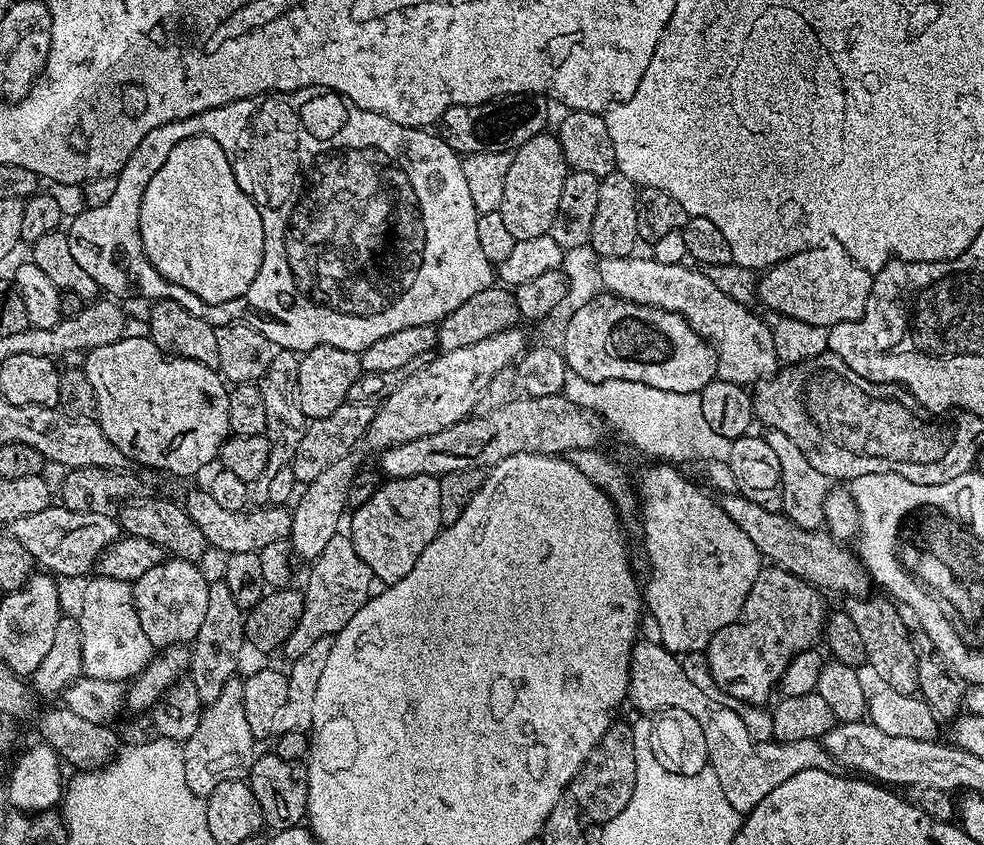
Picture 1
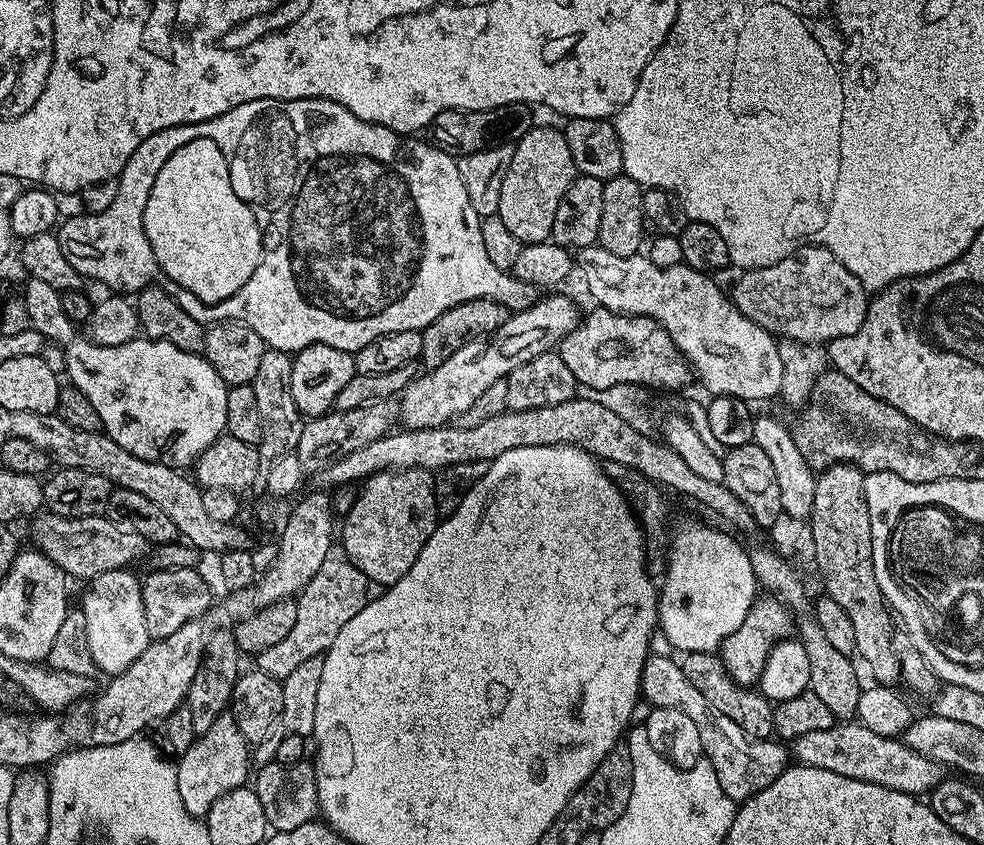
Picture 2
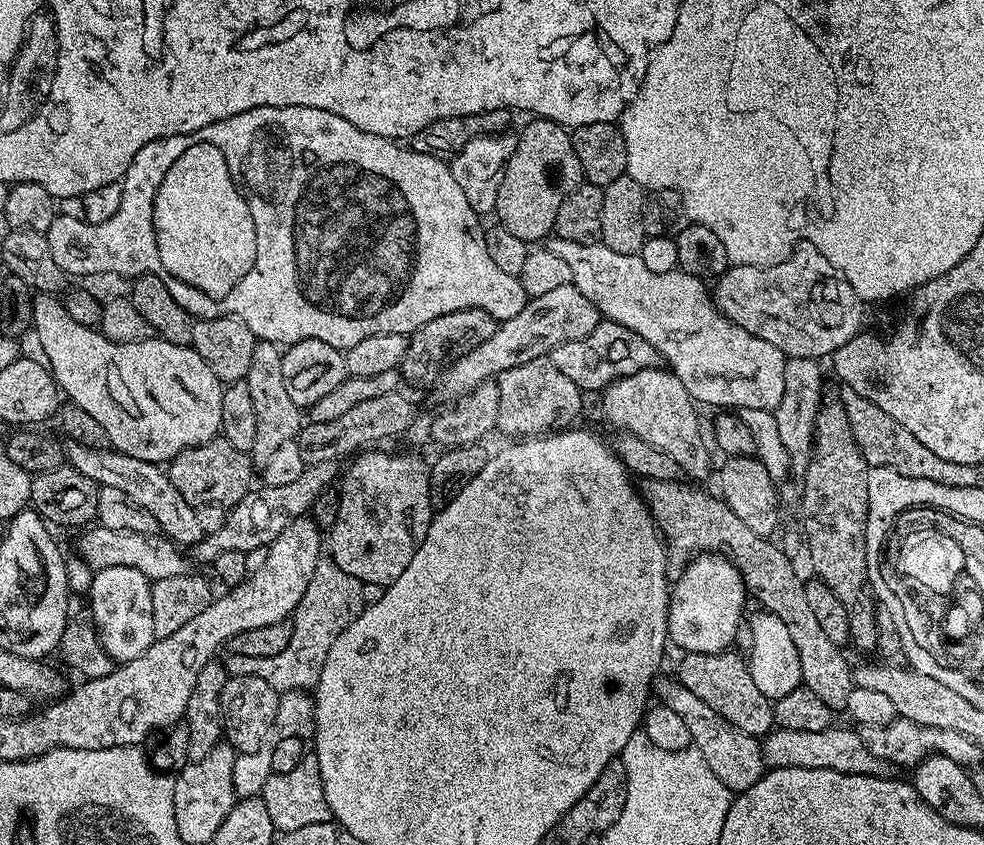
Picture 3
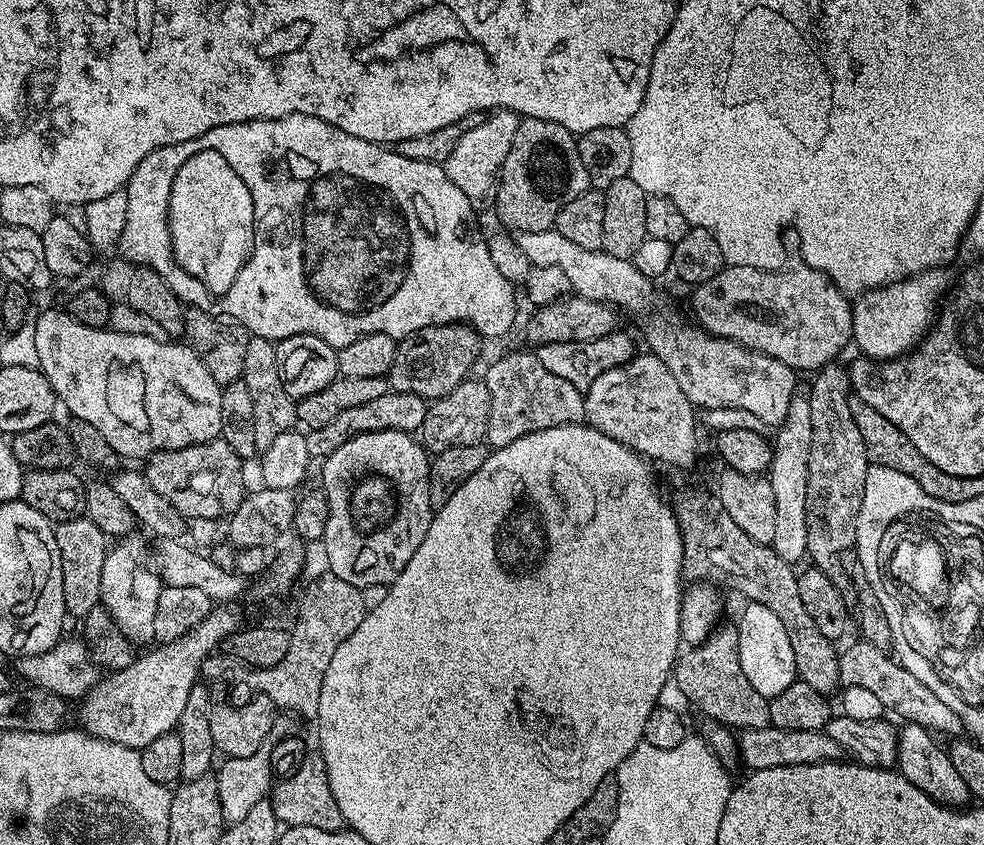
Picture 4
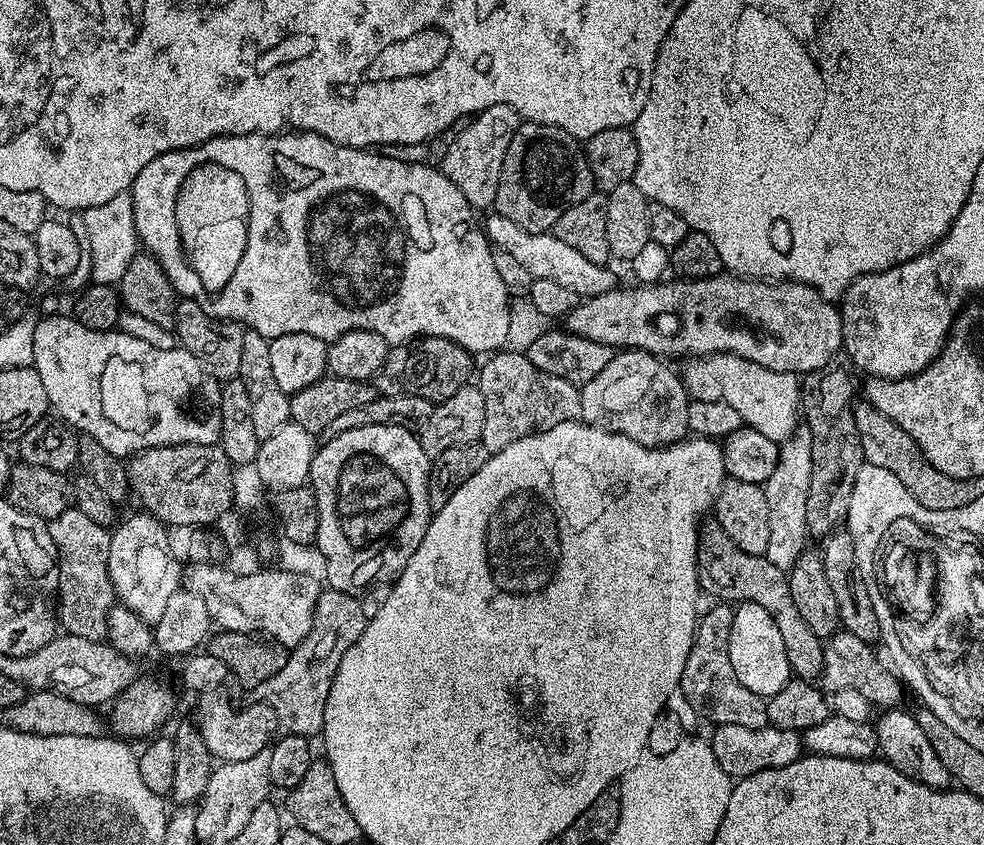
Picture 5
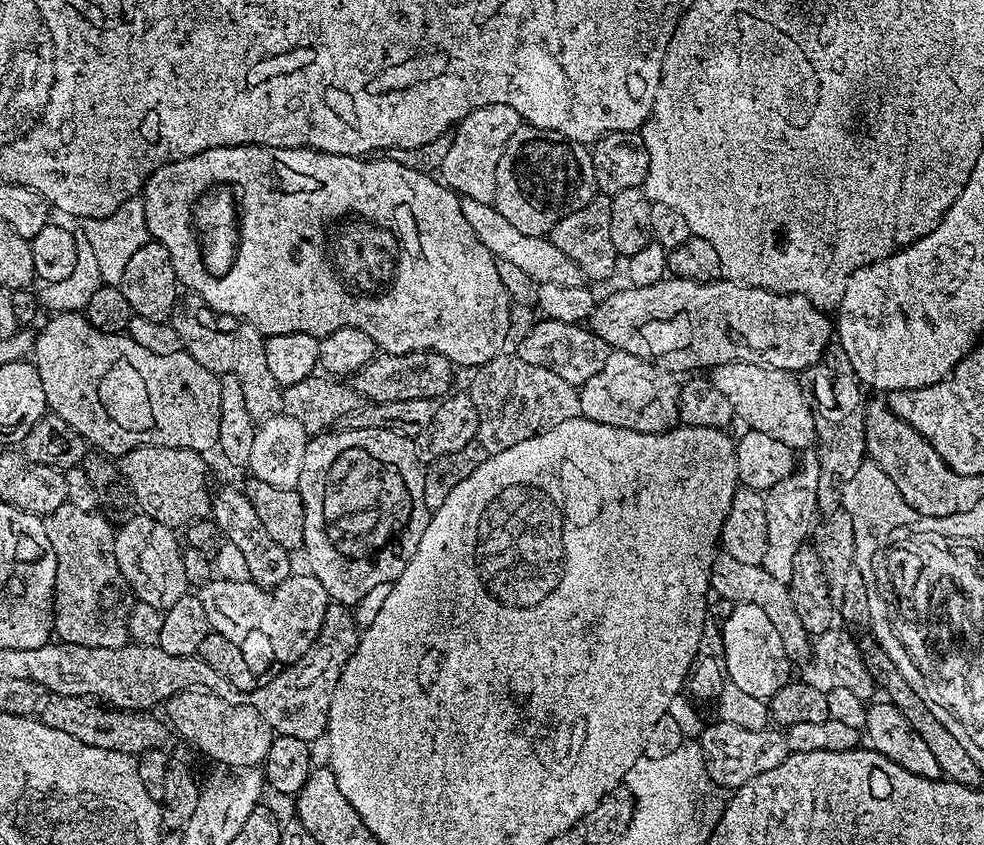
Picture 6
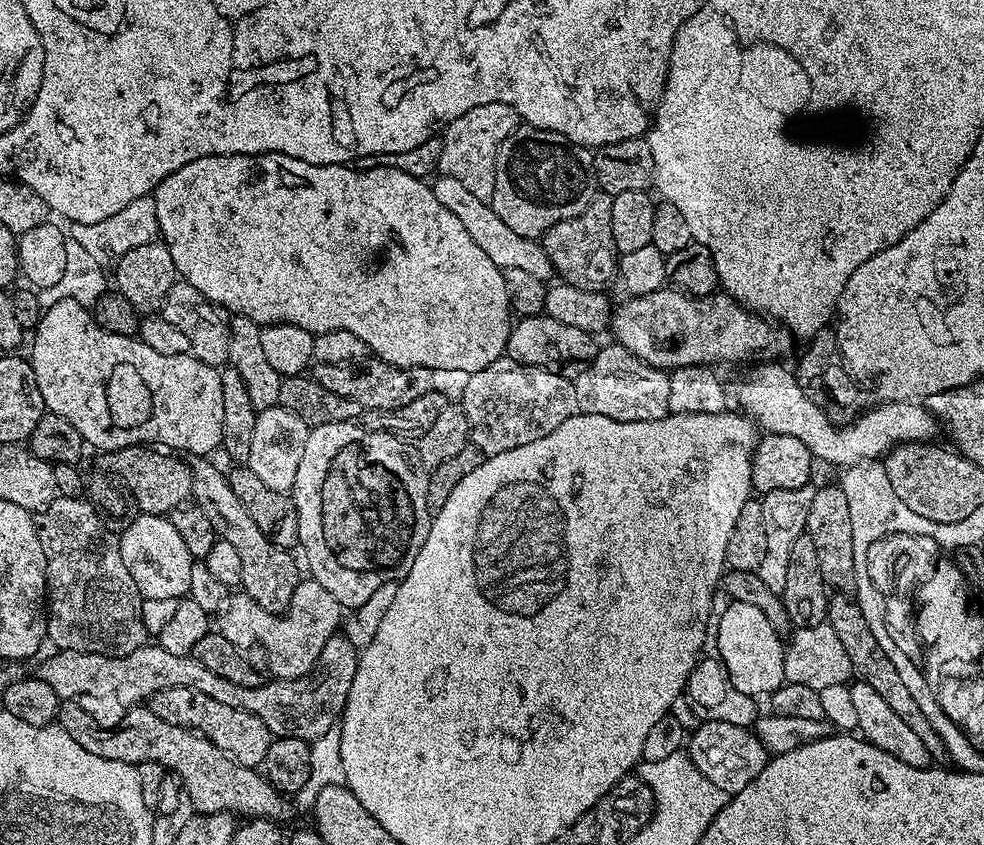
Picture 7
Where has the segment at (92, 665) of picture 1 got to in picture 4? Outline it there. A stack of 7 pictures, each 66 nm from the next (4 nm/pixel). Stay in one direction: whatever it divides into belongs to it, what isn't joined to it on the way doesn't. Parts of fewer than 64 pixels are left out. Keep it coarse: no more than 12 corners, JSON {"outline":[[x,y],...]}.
{"outline":[[137,534],[109,547],[100,604],[133,645],[154,637],[162,581]]}

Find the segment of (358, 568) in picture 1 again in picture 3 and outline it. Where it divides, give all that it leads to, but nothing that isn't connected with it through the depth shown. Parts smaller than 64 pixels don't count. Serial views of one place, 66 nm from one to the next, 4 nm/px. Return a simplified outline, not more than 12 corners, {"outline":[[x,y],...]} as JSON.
{"outline":[[318,562],[291,617],[290,646],[229,655],[229,677],[279,693],[315,689],[338,634],[366,607],[364,585]]}

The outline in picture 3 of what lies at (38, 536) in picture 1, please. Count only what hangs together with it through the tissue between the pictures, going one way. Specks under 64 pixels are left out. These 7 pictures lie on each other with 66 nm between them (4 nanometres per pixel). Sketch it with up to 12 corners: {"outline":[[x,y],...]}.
{"outline":[[92,526],[78,555],[94,570],[130,566],[150,582],[189,575],[163,534]]}

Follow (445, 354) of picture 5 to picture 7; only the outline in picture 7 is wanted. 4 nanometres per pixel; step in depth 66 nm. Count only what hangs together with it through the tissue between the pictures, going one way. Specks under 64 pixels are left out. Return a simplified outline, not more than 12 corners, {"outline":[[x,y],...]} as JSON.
{"outline":[[375,358],[317,363],[318,386],[393,412],[433,391],[433,369]]}

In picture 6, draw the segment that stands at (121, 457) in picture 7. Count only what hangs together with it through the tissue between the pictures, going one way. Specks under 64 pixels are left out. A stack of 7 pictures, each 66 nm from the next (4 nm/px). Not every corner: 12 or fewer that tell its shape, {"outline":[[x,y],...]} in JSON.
{"outline":[[149,442],[118,463],[141,513],[169,528],[212,515],[208,464]]}

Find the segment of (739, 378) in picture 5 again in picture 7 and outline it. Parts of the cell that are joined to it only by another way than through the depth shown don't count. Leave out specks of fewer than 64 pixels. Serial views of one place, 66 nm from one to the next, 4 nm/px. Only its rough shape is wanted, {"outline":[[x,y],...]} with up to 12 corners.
{"outline":[[760,366],[739,411],[765,433],[798,438],[817,461],[879,461],[897,442],[937,439],[916,402],[880,402],[836,423],[796,385]]}

